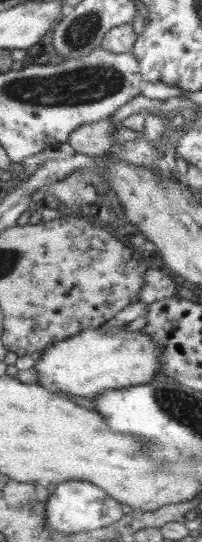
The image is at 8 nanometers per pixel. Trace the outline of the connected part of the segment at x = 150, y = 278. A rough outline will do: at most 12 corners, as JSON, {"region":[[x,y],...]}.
{"region":[[149,267],[138,300],[177,297],[180,280],[169,271]]}

